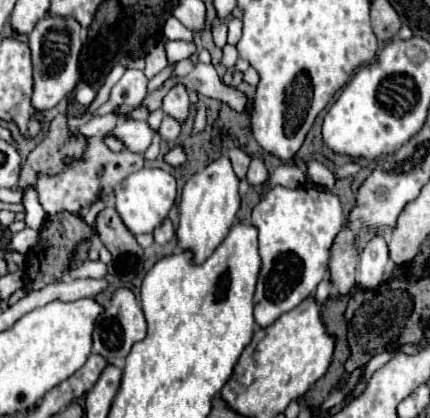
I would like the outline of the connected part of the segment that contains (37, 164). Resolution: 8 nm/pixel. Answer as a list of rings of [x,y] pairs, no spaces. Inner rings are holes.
[[[57,114],[47,130],[47,136],[27,156],[21,174],[57,174],[63,168],[65,156],[79,158],[85,148],[83,136],[73,136],[67,128],[65,114]]]

